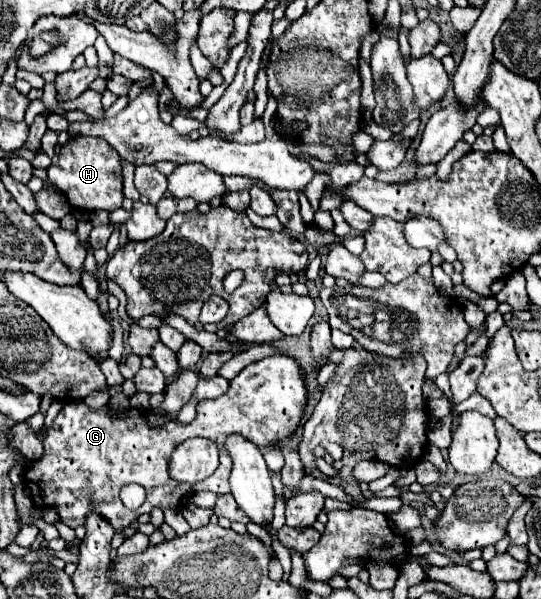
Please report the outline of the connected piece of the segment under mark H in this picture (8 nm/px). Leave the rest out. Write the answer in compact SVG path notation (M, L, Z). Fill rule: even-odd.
M69 138L67 144L63 144L61 154L57 162L47 170L49 180L67 196L69 204L73 208L81 208L87 212L93 210L117 210L123 206L123 178L121 178L121 156L101 138Z

